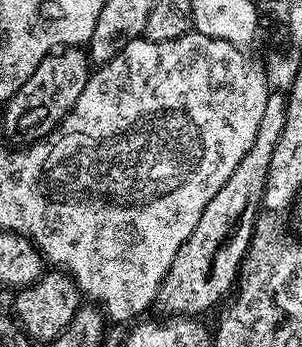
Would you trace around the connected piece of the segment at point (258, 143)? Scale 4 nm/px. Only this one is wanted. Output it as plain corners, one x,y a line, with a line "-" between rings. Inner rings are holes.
269,92
266,108
262,111
262,123
258,123
258,135
254,135
254,143
246,155
242,155
242,163
234,167
234,175
226,179
222,191
206,203
202,211
202,219
198,219
198,227
178,247
178,255
174,255
174,263
170,263
170,271
160,284
160,293
155,304
160,305
164,315
176,319
192,319
204,315
207,309
212,309
224,296
227,298
233,292
238,281
240,265
244,262
244,254
248,252
245,241
234,241
236,233
242,227
242,217
246,213
246,199
250,199
248,183
258,179
258,185
264,189
268,178
270,158
274,155
274,146
278,144
278,135
282,135
282,126
286,123
286,97
283,92

